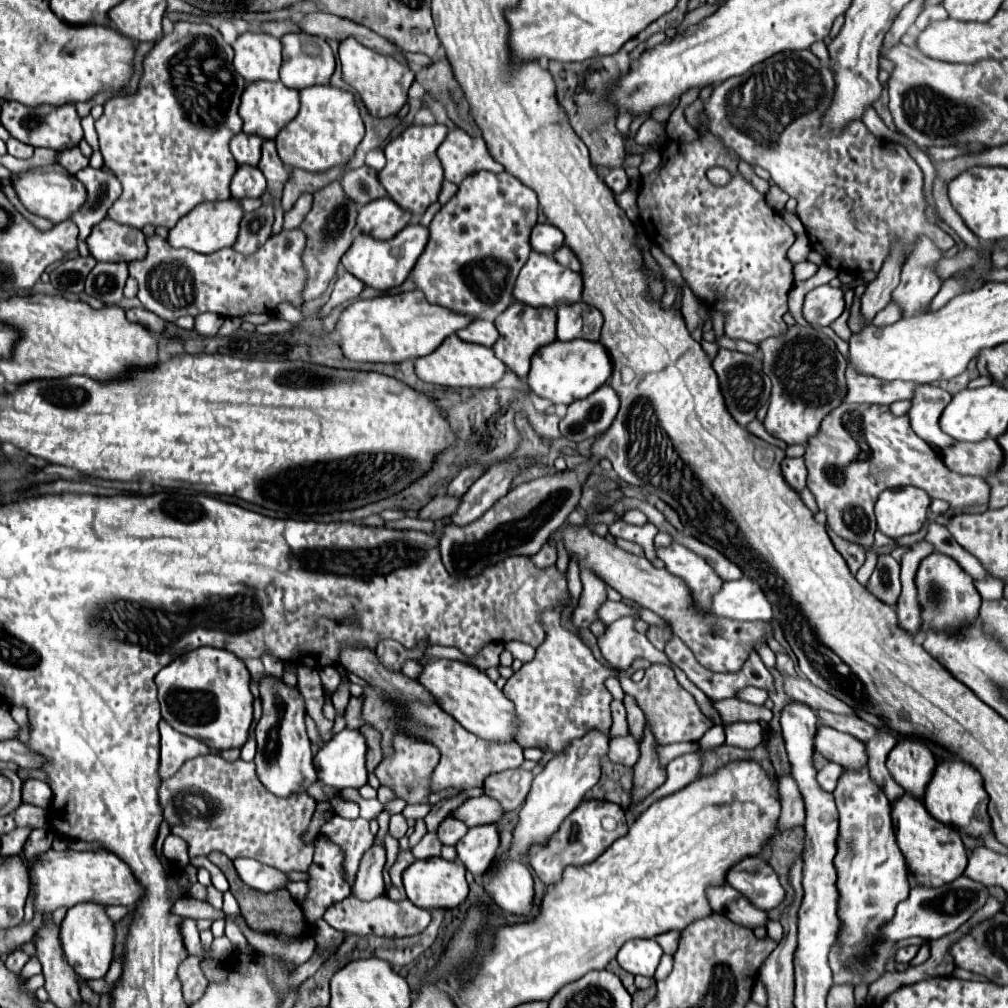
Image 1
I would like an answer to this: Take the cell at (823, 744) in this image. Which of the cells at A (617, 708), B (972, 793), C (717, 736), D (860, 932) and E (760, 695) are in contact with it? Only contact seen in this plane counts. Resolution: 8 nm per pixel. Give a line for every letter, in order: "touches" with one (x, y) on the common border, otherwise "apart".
A: apart
B: apart
C: apart
D: touches (856, 768)
E: apart

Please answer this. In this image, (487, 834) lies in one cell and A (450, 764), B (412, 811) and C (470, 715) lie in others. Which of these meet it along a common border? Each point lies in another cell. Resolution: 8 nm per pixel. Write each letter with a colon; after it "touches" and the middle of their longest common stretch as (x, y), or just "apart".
A: apart
B: apart
C: apart

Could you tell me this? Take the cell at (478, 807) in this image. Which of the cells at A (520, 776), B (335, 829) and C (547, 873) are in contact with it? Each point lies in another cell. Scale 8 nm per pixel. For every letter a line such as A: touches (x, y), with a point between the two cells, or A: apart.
A: touches (495, 800)
B: apart
C: apart

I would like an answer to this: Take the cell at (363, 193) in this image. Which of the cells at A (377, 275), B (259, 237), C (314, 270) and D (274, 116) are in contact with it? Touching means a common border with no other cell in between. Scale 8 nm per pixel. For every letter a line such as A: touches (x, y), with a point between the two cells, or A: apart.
A: apart
B: apart
C: touches (347, 195)
D: apart

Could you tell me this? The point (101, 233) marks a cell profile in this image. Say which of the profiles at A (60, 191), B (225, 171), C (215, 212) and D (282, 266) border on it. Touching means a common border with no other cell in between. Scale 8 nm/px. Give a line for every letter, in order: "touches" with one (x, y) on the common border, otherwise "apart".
A: apart
B: touches (123, 223)
C: apart
D: touches (145, 253)

